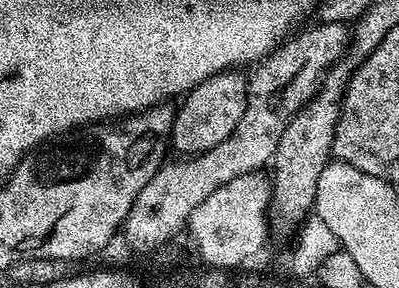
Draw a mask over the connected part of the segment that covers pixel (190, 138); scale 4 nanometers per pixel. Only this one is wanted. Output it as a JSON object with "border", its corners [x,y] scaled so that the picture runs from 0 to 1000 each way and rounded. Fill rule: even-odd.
{"border":[[[579,240],[554,247],[511,281],[501,281],[479,316],[466,319],[449,368],[436,389],[436,444],[426,465],[426,510],[446,521],[456,545],[499,538],[569,483],[602,434],[602,406],[612,406],[617,375],[617,309],[622,274],[604,243]]]}

